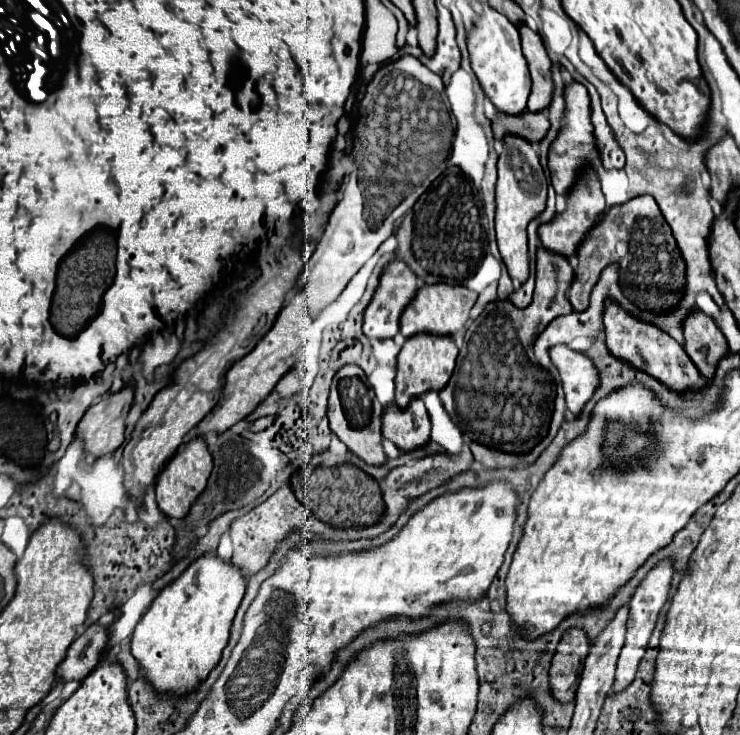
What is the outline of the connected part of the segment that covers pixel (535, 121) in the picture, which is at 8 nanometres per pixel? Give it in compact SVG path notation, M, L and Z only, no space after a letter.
M523 111L519 115L497 113L497 121L493 121L493 133L497 133L497 137L505 133L517 133L529 141L541 141L547 129L549 129L549 121L547 121L547 113L543 111L539 113Z

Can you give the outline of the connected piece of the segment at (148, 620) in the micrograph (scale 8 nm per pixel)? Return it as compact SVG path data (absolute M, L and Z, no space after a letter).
M205 553L157 593L139 619L131 641L131 653L147 671L153 687L159 687L159 691L187 691L209 675L227 645L231 621L245 593L245 581L235 563L223 561L217 553Z

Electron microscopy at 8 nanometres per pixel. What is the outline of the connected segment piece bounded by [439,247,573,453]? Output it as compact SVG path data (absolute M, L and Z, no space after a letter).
M539 247L533 301L525 309L519 309L509 301L489 303L475 321L467 323L465 341L459 351L453 377L439 391L441 401L445 409L449 411L451 421L455 421L461 427L465 441L477 441L487 447L509 451L509 453L525 453L547 433L551 413L553 413L553 401L555 401L551 399L549 393L555 391L555 383L551 375L543 371L543 367L539 367L531 351L531 341L535 341L535 335L539 335L539 331L543 331L543 327L551 319L573 311L571 303L567 303L567 287L571 285L571 275L573 275L573 267L567 257L555 251L549 251L545 247Z

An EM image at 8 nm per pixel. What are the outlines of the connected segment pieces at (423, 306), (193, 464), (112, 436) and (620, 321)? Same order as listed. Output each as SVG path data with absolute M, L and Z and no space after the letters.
M449 283L423 285L421 289L417 289L415 297L403 309L401 321L399 321L399 331L405 337L411 337L421 331L435 333L435 335L455 335L457 331L463 329L465 321L469 319L469 311L471 311L475 299L477 299L477 293L463 285L449 285Z
M193 437L189 443L183 443L177 453L165 463L165 467L161 469L161 473L155 479L155 493L157 493L157 505L159 509L167 515L167 517L185 517L191 503L195 501L195 497L203 491L207 477L211 473L213 461L211 461L211 453L207 449L207 441L201 437Z
M127 385L115 393L105 393L79 421L77 433L85 441L85 451L93 457L115 451L125 441L125 421L133 403L133 387Z
M613 299L605 301L605 311L603 311L603 321L605 321L605 335L607 335L607 347L613 355L619 355L621 359L627 359L633 367L639 367L641 371L653 375L661 383L669 385L673 391L685 391L685 389L701 389L703 387L703 377L699 375L695 363L689 359L689 355L683 351L683 347L663 329L655 327L649 321L641 321L639 317L631 315L625 311L619 303Z

